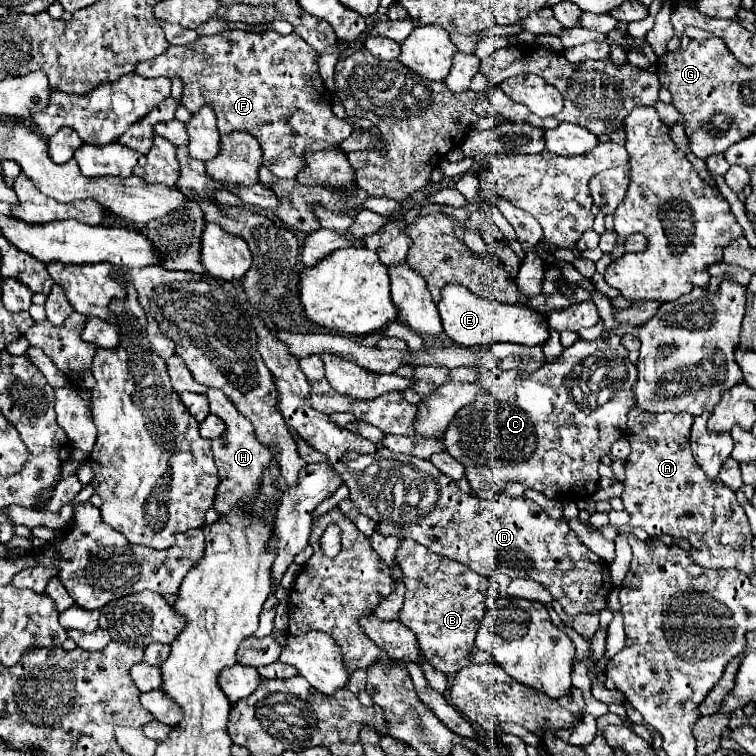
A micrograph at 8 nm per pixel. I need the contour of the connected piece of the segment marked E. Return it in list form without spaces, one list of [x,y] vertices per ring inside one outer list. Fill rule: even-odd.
[[[448,285],[442,291],[442,299],[438,303],[440,319],[444,333],[462,347],[488,347],[494,343],[520,343],[520,345],[544,345],[548,339],[546,319],[530,307],[524,305],[508,305],[500,301],[480,299],[472,295],[466,287]]]

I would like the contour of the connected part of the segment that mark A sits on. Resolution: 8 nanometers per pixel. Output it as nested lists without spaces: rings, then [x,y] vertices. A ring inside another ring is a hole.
[[[634,405],[628,411],[628,429],[626,439],[632,445],[632,453],[626,459],[626,481],[624,481],[624,511],[630,515],[630,525],[644,529],[650,537],[670,535],[684,537],[690,541],[690,555],[702,567],[720,567],[720,569],[738,569],[746,575],[754,571],[752,565],[752,531],[748,517],[742,505],[736,501],[736,495],[728,491],[722,483],[708,483],[700,471],[692,451],[688,447],[688,435],[694,417],[688,413],[650,413]]]

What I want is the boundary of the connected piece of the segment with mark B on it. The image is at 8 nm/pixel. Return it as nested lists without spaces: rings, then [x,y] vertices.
[[[410,539],[400,541],[396,563],[406,587],[398,621],[416,633],[424,659],[448,677],[454,677],[468,665],[490,661],[490,655],[478,651],[474,645],[476,631],[486,613],[488,579],[454,559],[436,555],[420,543],[412,543]]]

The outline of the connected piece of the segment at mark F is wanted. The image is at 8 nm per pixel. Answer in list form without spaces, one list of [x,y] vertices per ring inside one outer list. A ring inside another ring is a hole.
[[[226,29],[216,35],[200,35],[194,43],[182,47],[168,47],[158,57],[142,61],[136,65],[134,73],[144,77],[178,77],[184,85],[182,103],[190,113],[196,113],[202,105],[210,105],[218,119],[218,131],[246,131],[256,137],[264,153],[264,167],[268,167],[276,177],[294,179],[294,175],[304,165],[302,155],[306,151],[318,151],[328,147],[338,147],[352,133],[352,125],[338,119],[332,113],[332,93],[326,89],[318,73],[318,53],[296,33],[280,35],[276,31],[248,33],[240,29]]]

